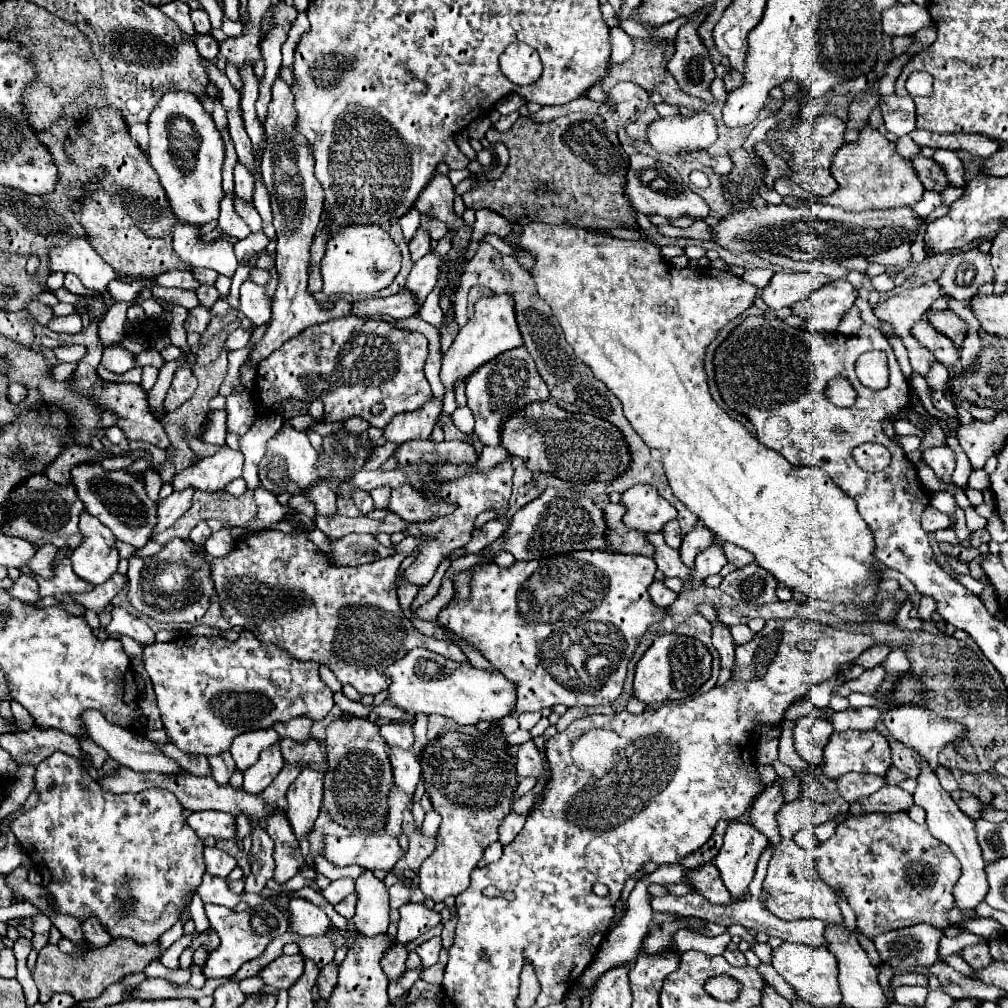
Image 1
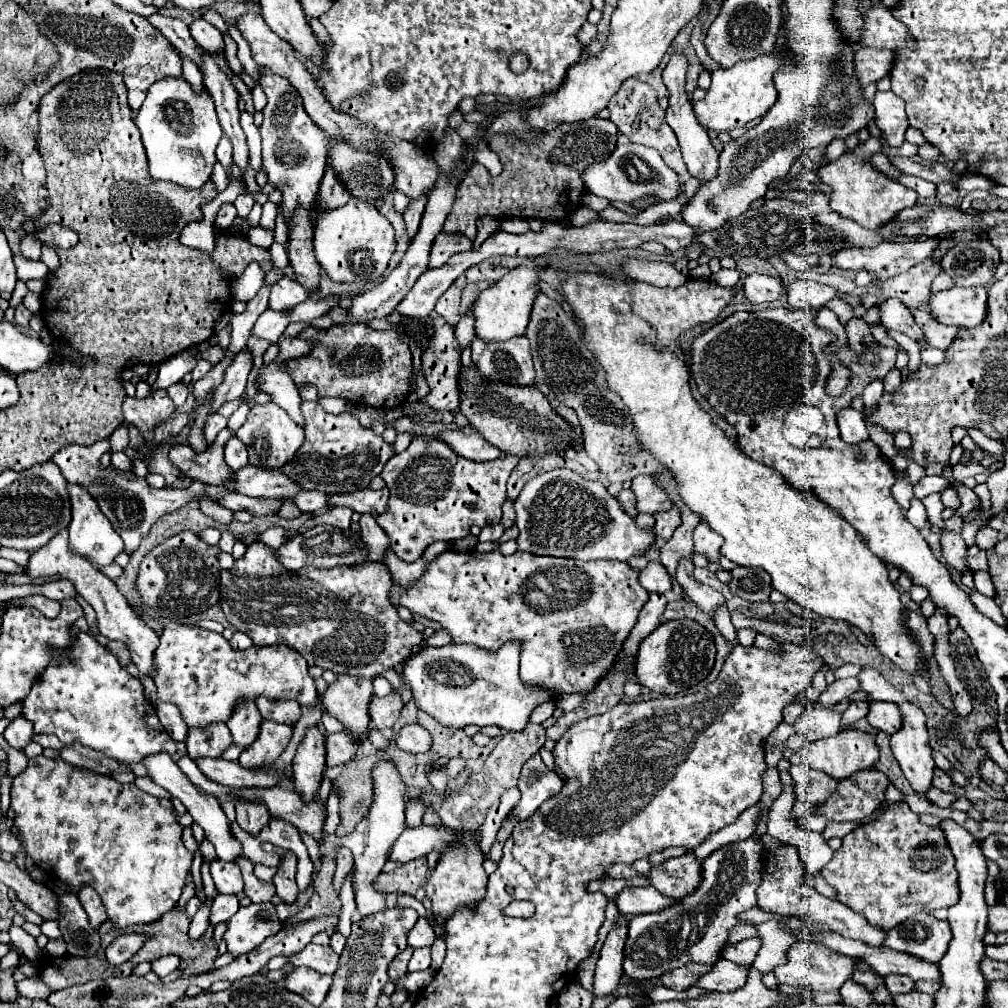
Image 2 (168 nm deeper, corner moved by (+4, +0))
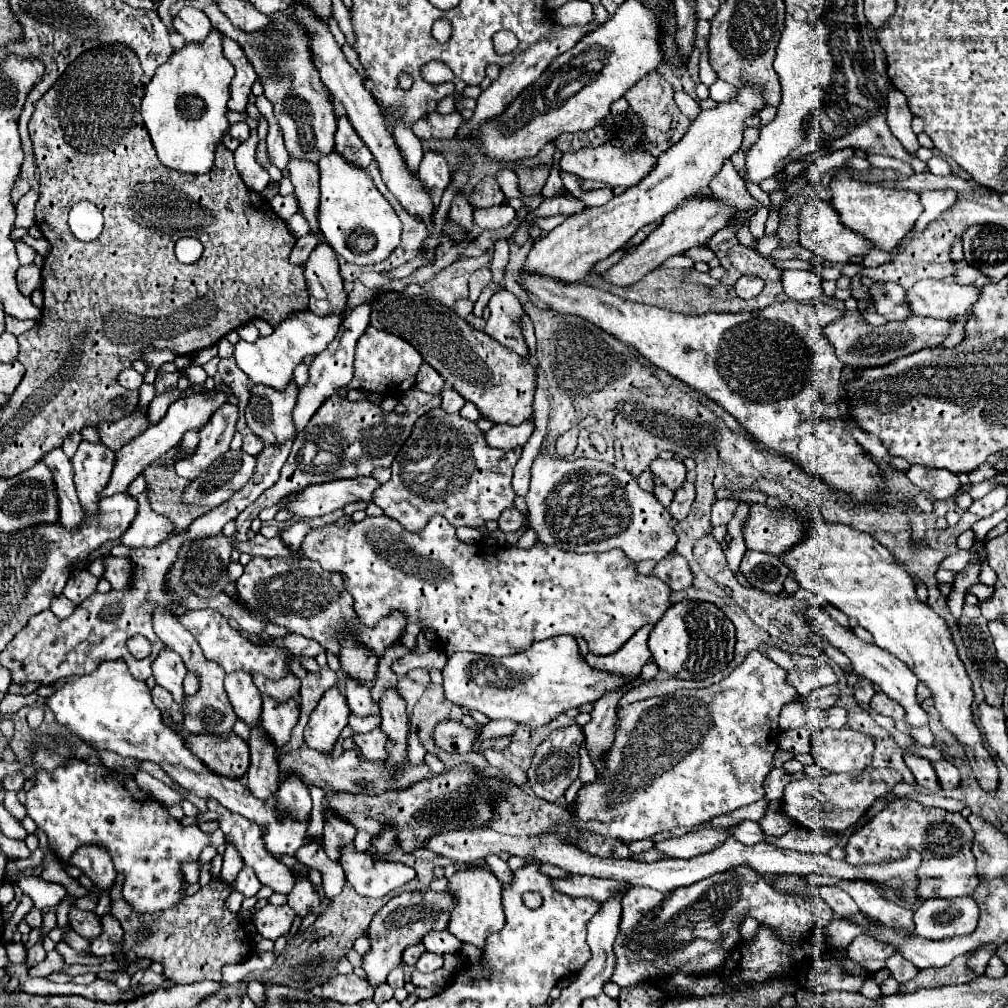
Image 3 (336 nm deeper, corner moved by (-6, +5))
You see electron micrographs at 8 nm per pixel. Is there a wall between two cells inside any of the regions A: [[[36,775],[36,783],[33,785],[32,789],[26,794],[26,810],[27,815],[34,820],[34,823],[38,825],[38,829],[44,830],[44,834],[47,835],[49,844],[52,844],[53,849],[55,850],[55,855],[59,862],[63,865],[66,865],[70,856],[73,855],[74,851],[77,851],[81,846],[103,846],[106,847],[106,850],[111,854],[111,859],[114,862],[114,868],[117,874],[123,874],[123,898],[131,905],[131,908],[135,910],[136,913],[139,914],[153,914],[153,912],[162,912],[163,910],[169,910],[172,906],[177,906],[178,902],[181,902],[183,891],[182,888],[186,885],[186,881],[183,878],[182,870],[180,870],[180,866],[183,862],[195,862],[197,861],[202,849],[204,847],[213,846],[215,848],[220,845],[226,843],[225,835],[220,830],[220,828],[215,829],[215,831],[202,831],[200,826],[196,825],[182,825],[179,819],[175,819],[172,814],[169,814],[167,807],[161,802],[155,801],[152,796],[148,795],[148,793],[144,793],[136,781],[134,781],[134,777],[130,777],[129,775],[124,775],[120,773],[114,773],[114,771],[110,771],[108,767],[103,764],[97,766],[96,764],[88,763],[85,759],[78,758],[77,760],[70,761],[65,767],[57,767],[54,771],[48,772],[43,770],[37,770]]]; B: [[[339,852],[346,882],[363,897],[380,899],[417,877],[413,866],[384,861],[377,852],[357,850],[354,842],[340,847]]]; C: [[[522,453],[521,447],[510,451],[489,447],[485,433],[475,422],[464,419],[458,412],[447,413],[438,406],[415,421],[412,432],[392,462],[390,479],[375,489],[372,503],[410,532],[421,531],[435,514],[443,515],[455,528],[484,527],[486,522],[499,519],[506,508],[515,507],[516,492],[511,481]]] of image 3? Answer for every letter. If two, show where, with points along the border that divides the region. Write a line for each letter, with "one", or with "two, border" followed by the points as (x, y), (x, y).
A: one
B: one
C: one

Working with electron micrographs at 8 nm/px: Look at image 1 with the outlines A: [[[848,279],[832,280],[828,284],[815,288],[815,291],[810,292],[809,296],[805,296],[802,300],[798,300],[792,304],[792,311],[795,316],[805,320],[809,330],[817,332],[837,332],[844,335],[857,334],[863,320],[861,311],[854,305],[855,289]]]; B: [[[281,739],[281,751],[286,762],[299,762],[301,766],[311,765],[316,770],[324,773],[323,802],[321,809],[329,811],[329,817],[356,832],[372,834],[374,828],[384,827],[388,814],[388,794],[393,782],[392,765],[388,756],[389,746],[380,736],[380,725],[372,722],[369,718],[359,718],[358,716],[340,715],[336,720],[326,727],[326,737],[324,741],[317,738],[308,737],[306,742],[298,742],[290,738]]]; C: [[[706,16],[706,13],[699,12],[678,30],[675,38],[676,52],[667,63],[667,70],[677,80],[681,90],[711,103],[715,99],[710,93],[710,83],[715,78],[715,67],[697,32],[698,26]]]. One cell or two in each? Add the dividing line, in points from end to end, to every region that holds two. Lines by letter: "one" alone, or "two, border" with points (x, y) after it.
A: two, border (853, 305), (841, 316), (837, 325), (837, 331)
B: two, border (324, 741), (326, 752), (326, 768), (324, 773)
C: one

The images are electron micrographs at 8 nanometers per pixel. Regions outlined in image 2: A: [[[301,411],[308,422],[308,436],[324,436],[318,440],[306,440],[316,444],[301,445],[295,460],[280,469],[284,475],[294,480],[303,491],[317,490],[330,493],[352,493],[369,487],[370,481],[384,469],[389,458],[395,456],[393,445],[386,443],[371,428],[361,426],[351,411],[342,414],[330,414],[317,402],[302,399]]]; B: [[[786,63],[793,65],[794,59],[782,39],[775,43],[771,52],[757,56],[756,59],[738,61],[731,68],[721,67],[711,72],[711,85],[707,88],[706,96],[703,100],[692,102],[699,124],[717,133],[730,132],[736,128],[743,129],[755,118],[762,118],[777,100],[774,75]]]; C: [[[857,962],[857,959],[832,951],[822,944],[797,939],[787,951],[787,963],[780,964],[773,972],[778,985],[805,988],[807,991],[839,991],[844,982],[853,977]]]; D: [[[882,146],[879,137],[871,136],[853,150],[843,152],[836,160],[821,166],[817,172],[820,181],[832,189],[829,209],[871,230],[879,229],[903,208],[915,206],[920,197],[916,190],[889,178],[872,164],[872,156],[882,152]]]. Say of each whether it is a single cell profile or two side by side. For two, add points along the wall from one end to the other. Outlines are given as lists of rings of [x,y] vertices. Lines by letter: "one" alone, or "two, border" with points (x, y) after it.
A: one
B: one
C: one
D: one

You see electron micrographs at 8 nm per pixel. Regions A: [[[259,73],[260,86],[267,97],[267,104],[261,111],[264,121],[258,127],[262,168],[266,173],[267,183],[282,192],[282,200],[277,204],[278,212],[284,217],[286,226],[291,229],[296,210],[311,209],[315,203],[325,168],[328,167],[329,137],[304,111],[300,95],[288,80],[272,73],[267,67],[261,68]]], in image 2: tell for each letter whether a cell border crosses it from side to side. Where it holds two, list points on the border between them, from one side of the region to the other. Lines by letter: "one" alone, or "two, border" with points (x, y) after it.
A: one

